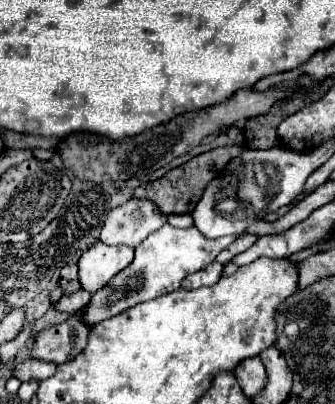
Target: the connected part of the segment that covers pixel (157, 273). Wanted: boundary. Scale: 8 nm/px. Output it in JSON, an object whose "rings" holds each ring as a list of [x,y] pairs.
{"rings":[[[165,223],[161,229],[153,231],[141,243],[141,247],[135,249],[135,259],[127,269],[123,269],[119,275],[115,275],[103,289],[93,293],[83,321],[89,323],[89,325],[95,325],[95,323],[99,323],[107,317],[123,313],[125,309],[129,309],[137,303],[151,301],[155,297],[161,297],[165,293],[179,289],[181,281],[187,275],[205,269],[235,239],[237,239],[235,235],[219,237],[219,239],[207,239],[197,231],[197,227],[177,229],[177,227],[171,227],[171,225]]]}

